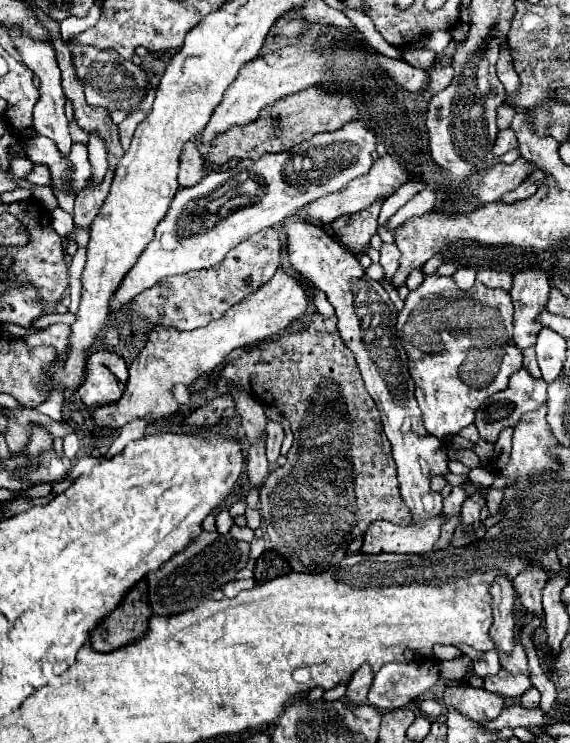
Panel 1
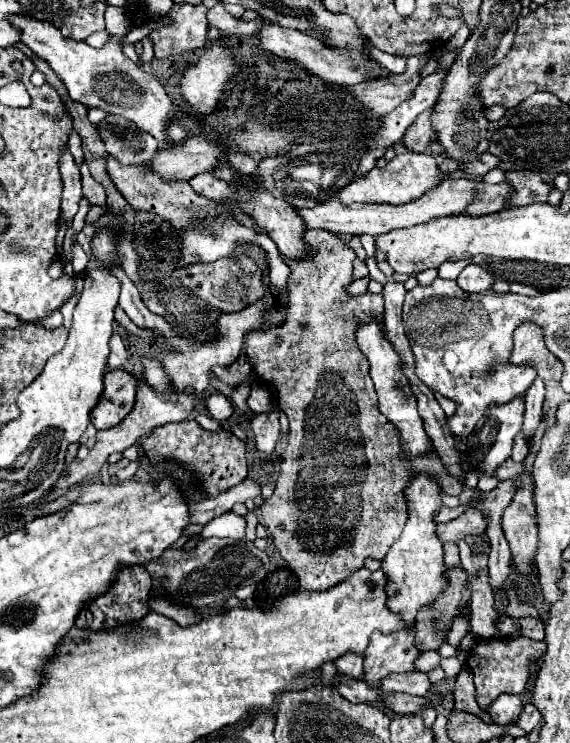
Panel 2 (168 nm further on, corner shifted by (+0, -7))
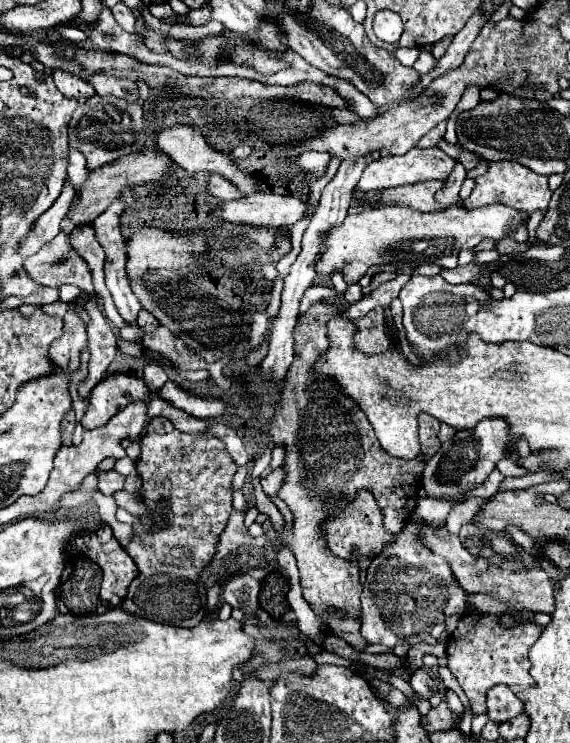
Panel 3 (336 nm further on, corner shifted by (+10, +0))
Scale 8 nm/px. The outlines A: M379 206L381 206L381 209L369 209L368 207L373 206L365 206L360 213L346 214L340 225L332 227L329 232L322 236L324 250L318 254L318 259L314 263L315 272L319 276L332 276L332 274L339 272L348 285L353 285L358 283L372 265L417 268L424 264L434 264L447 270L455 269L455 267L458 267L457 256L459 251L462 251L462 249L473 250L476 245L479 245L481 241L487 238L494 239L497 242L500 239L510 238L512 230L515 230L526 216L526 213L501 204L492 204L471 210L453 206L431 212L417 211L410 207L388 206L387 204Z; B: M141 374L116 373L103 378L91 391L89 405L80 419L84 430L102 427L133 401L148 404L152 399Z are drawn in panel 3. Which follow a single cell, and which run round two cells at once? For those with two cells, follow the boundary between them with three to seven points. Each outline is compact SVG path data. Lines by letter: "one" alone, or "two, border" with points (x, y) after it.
A: one
B: one

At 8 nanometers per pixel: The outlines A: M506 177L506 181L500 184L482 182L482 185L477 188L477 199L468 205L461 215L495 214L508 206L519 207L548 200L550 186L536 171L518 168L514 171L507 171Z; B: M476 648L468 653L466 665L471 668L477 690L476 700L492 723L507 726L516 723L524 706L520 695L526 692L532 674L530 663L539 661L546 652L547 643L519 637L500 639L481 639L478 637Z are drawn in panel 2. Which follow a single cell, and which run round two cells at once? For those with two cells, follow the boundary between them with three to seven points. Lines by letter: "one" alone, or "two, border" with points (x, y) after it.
A: two, border (505, 181), (512, 189), (512, 194), (507, 199), (509, 205)
B: two, border (519, 696), (502, 693), (483, 710)

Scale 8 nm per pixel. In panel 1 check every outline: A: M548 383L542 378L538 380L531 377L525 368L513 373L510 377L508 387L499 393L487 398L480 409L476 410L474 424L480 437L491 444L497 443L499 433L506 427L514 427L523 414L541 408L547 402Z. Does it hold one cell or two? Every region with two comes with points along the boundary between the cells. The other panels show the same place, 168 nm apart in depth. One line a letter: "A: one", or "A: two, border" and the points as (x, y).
A: one

